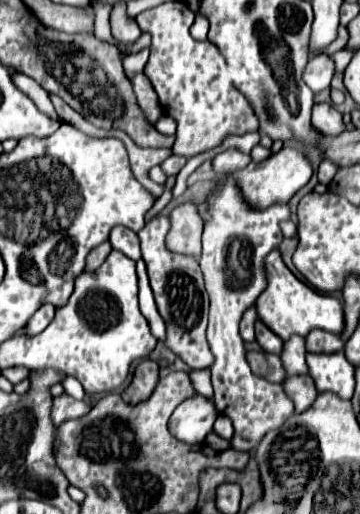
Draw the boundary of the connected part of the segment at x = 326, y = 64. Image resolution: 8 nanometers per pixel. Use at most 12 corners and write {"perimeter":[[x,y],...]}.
{"perimeter":[[329,54],[309,60],[303,80],[313,92],[329,88],[335,62]]}

